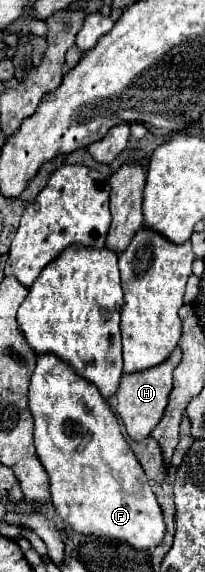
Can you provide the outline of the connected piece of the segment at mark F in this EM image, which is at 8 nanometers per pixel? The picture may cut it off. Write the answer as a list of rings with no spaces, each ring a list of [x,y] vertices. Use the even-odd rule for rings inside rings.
[[[41,355],[37,357],[37,367],[31,375],[29,409],[35,419],[35,449],[51,483],[51,501],[73,533],[125,541],[139,551],[157,549],[165,539],[161,507],[149,487],[143,467],[121,433],[117,417],[99,391],[89,381],[75,375],[59,357]]]

